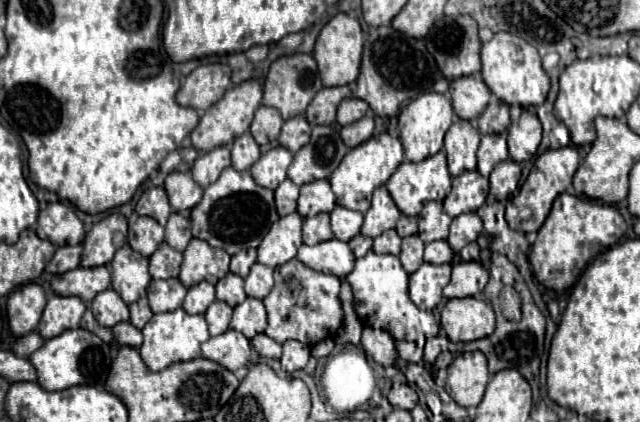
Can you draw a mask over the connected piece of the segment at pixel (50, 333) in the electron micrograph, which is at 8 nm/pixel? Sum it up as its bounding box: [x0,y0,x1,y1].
[37,294,85,340]

